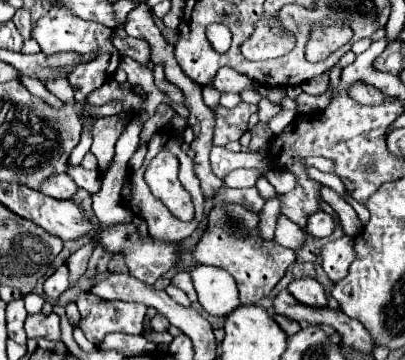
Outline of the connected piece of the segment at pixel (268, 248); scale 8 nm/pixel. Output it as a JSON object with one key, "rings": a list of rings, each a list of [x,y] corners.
{"rings":[[[217,206],[209,214],[209,230],[205,230],[193,248],[193,256],[201,264],[223,268],[235,278],[241,304],[255,304],[269,296],[275,284],[285,276],[287,268],[297,260],[293,250],[285,250],[283,246],[277,246],[277,242],[261,240],[257,222],[259,214],[249,214],[249,210],[241,206]]]}

